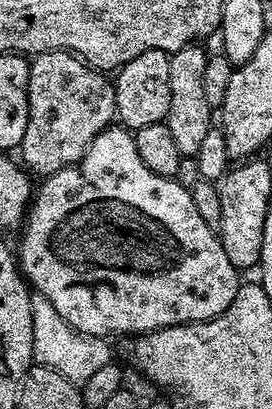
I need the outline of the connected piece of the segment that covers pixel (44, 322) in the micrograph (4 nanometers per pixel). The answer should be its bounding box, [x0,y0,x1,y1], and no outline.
[30,292,111,386]

